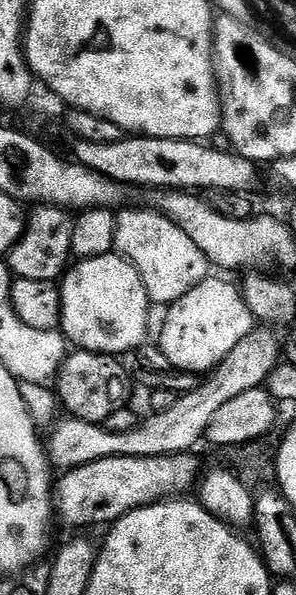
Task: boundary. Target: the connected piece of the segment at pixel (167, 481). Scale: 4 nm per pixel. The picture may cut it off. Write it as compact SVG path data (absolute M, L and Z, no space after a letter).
M178 452L173 456L148 458L98 458L89 464L69 468L59 477L54 488L54 512L68 528L88 528L91 524L111 526L135 508L165 498L176 498L193 491L202 467L192 452Z

